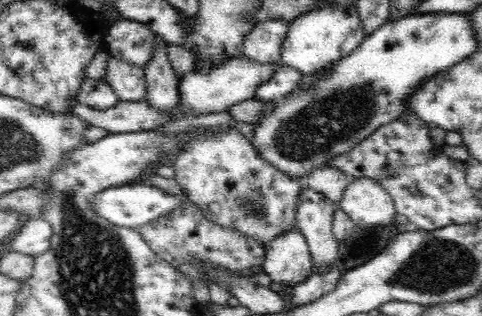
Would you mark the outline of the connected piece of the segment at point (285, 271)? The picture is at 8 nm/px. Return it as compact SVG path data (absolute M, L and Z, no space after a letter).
M293 227L271 239L266 247L266 258L261 266L272 282L295 286L305 281L313 265L307 240L301 231Z

